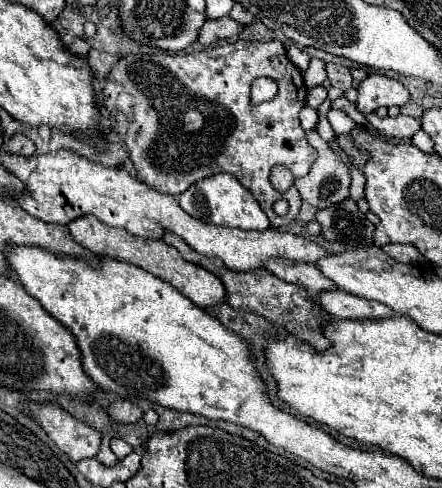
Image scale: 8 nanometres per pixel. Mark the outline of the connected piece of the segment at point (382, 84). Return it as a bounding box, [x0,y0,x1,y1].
[358,74,410,112]

